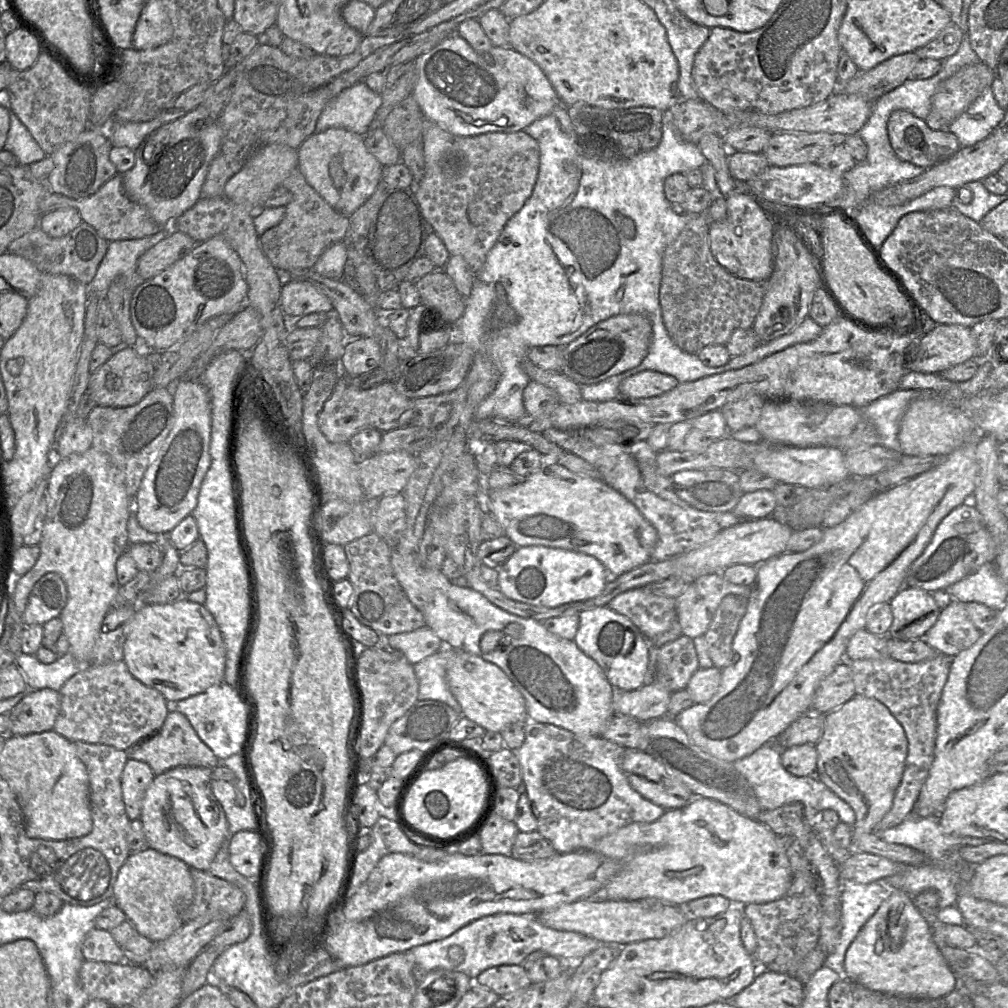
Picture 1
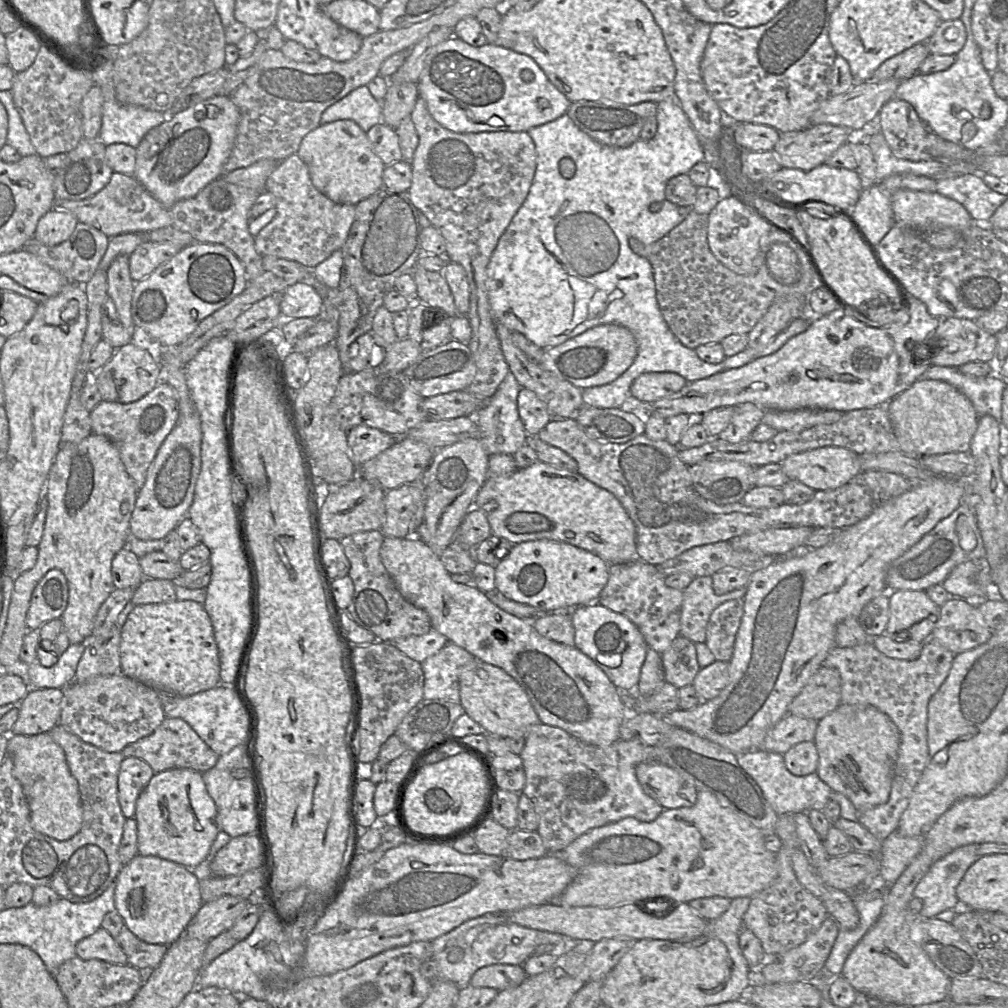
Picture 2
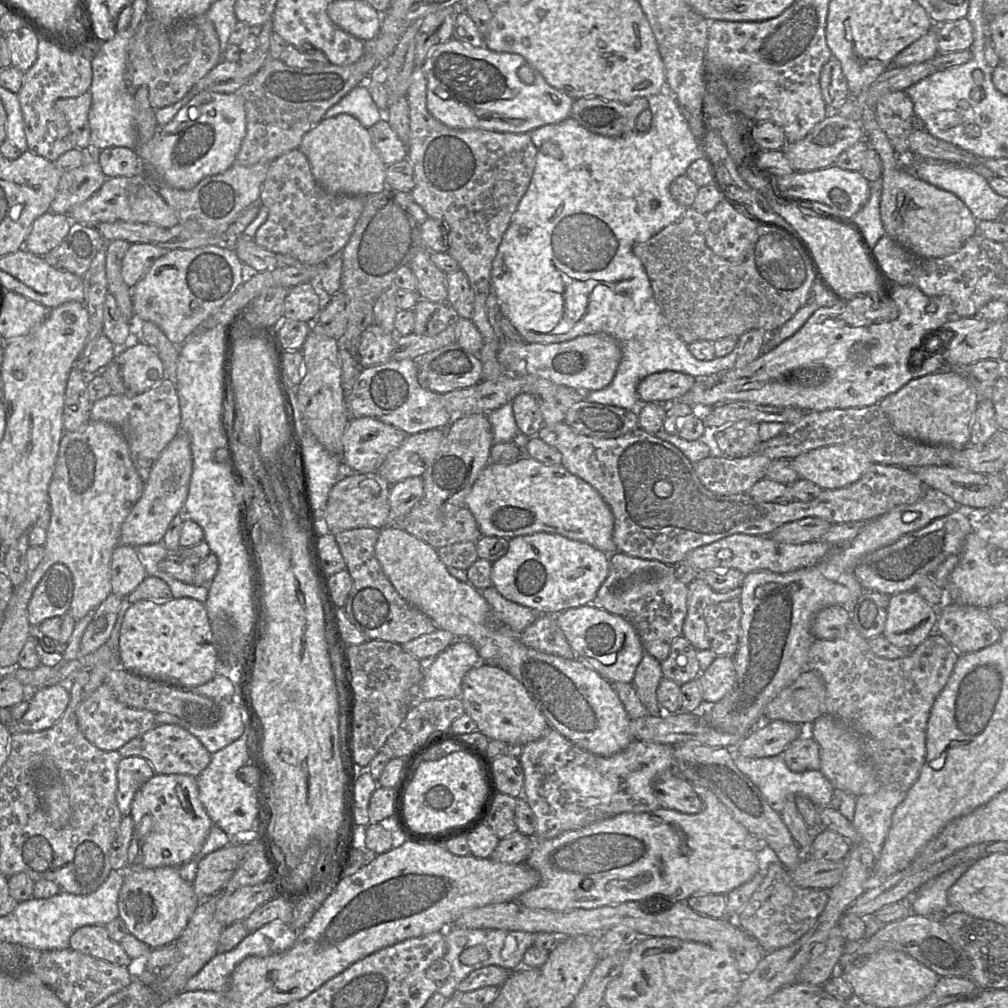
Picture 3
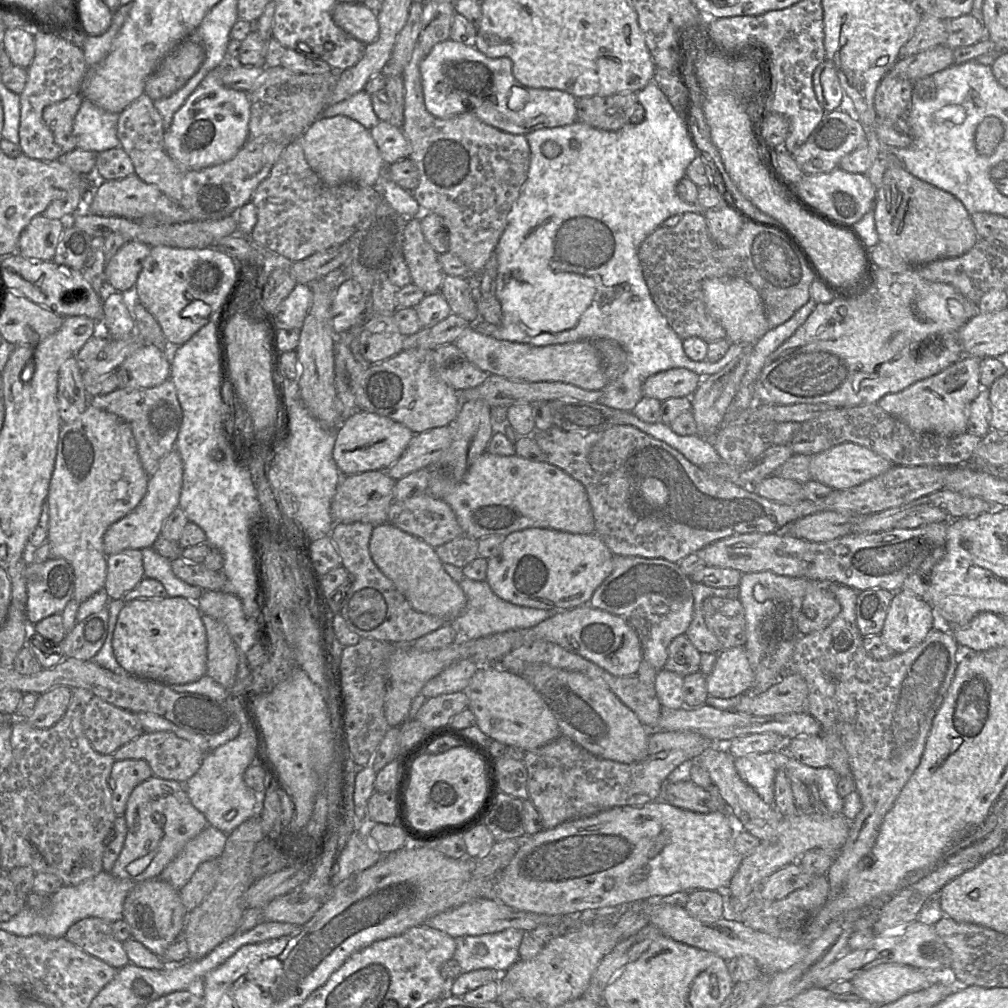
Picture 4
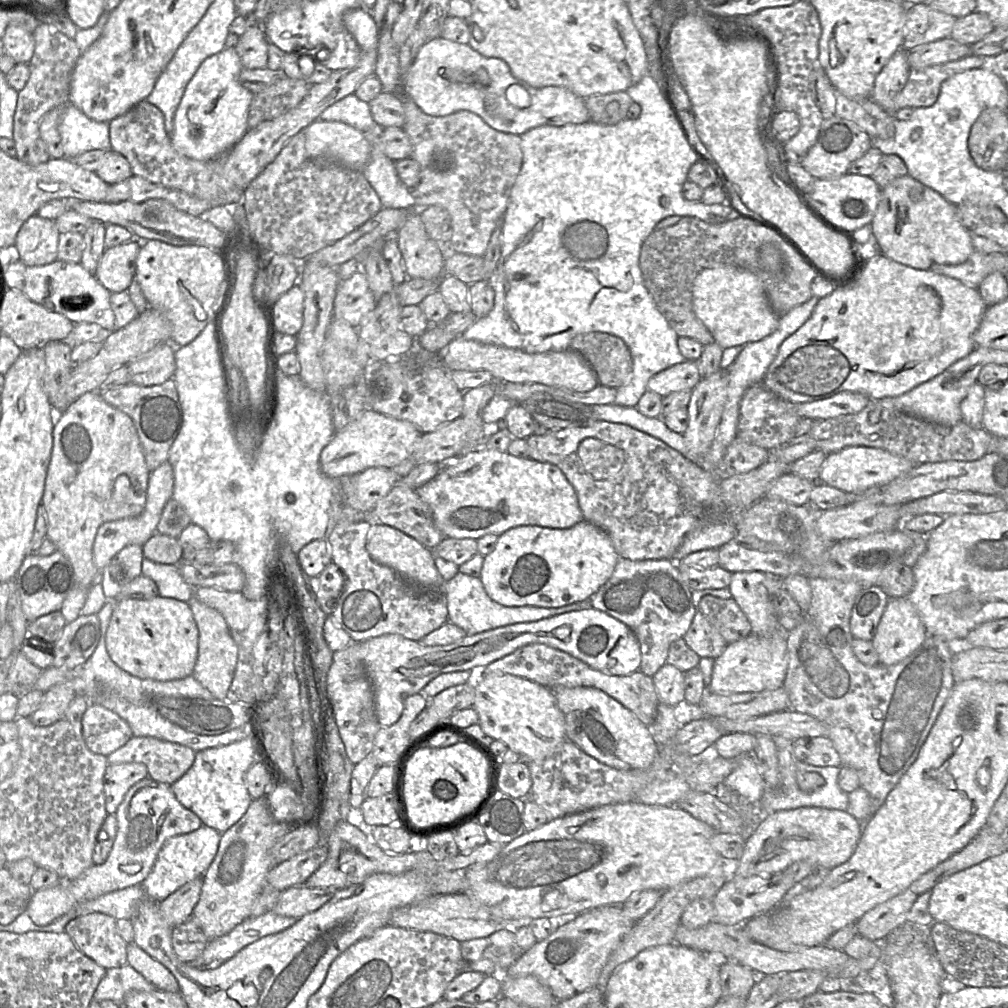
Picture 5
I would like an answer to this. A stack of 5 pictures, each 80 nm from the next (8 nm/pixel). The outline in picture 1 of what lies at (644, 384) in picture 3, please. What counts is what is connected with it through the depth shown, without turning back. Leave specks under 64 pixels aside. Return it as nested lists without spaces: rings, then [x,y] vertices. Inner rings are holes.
[[[644,370],[624,379],[619,385],[621,395],[634,398],[660,396],[680,382],[673,377],[654,370]]]

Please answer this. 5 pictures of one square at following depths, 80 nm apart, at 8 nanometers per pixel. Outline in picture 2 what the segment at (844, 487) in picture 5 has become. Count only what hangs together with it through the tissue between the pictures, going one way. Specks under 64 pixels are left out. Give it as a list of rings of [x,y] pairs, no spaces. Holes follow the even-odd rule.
[[[834,446],[792,454],[781,465],[790,480],[800,481],[816,492],[841,487],[862,471],[860,455]]]

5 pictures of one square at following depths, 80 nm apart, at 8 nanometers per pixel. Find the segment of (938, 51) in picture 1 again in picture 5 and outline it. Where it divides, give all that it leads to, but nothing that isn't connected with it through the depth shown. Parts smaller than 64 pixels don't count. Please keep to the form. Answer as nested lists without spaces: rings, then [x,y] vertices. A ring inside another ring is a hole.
[[[977,10],[956,18],[950,37],[961,44],[972,45],[994,29],[989,17]]]

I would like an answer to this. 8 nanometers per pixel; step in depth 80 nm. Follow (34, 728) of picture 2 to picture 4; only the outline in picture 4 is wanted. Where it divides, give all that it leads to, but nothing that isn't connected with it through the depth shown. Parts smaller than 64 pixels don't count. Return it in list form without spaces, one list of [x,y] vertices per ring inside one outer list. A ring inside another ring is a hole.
[[[67,686],[55,687],[38,695],[34,711],[26,722],[35,728],[50,728],[64,716],[71,700],[72,690]]]

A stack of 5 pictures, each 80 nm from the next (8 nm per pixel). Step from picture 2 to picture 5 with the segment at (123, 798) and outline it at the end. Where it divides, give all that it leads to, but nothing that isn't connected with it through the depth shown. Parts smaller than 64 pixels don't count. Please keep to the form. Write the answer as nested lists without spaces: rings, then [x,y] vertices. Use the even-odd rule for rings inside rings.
[[[142,763],[108,764],[104,774],[107,813],[115,815],[127,791],[146,777],[148,777],[147,767]]]

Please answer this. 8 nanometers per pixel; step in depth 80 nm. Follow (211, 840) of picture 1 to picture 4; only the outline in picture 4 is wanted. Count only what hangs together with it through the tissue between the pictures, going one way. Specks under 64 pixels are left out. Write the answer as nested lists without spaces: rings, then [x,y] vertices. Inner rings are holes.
[[[156,776],[134,788],[123,816],[127,825],[126,838],[110,873],[133,882],[158,878],[183,847],[209,825],[190,802],[183,783]]]

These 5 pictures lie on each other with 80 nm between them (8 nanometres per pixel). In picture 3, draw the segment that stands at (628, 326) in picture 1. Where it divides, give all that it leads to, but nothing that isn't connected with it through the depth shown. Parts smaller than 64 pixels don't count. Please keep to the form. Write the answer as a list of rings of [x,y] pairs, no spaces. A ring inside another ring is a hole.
[[[606,333],[586,334],[549,344],[517,343],[504,339],[499,343],[497,351],[497,359],[505,373],[535,375],[585,393],[601,390],[609,385],[616,374],[621,357],[622,352],[618,341]]]

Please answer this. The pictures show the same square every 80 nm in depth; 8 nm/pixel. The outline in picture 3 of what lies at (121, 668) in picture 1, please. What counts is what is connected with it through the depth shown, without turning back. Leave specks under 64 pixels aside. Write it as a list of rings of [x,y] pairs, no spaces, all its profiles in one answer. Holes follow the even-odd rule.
[[[101,684],[81,704],[77,723],[83,736],[103,751],[118,751],[131,739],[151,730],[155,725],[155,712],[130,708],[121,703],[106,684]]]

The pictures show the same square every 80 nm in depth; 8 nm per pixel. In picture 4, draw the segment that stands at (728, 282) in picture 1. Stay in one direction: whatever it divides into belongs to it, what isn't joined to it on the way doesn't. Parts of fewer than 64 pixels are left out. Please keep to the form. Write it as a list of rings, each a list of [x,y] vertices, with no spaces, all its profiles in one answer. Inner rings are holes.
[[[686,212],[683,214],[680,222],[672,227],[660,226],[656,230],[654,230],[650,235],[648,235],[643,242],[641,243],[638,249],[638,258],[640,260],[640,264],[642,267],[642,272],[644,279],[649,288],[650,294],[656,306],[658,307],[661,314],[666,318],[668,324],[671,328],[678,334],[681,339],[689,338],[689,337],[698,337],[704,340],[707,343],[711,343],[713,341],[726,339],[726,331],[723,326],[714,319],[709,313],[703,294],[703,282],[708,278],[742,278],[746,280],[749,284],[751,284],[759,293],[762,298],[765,306],[766,317],[769,322],[771,328],[774,328],[787,320],[789,320],[797,310],[799,310],[803,305],[805,305],[810,299],[810,285],[814,280],[814,276],[811,272],[810,267],[808,266],[804,252],[797,244],[795,239],[791,237],[786,230],[783,228],[774,228],[774,227],[764,227],[759,226],[754,223],[745,221],[741,230],[739,231],[735,241],[732,245],[728,247],[721,247],[717,245],[711,238],[706,218],[702,213],[695,212]]]

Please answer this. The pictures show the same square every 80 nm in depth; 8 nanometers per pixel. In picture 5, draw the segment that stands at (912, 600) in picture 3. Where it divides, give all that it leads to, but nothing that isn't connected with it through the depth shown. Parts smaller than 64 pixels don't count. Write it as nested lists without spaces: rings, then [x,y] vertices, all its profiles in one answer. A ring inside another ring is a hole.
[[[907,597],[892,598],[872,639],[879,664],[897,664],[915,652],[927,638],[918,611]]]

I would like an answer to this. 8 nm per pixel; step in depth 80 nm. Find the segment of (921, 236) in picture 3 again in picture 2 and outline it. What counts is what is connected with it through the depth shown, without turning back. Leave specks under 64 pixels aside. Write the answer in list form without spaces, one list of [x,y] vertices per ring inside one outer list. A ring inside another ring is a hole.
[[[897,190],[891,200],[895,224],[920,232],[933,247],[949,249],[958,241],[958,234],[974,223],[968,211],[959,202],[936,192]]]

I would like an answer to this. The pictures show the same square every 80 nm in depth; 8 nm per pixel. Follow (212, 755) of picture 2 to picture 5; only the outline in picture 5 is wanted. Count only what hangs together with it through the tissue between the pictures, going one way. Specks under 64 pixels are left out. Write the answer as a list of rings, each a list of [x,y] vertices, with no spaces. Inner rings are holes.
[[[132,736],[123,746],[107,756],[108,764],[142,763],[147,767],[148,777],[157,782],[173,784],[193,765],[196,752],[192,749],[154,737]]]

